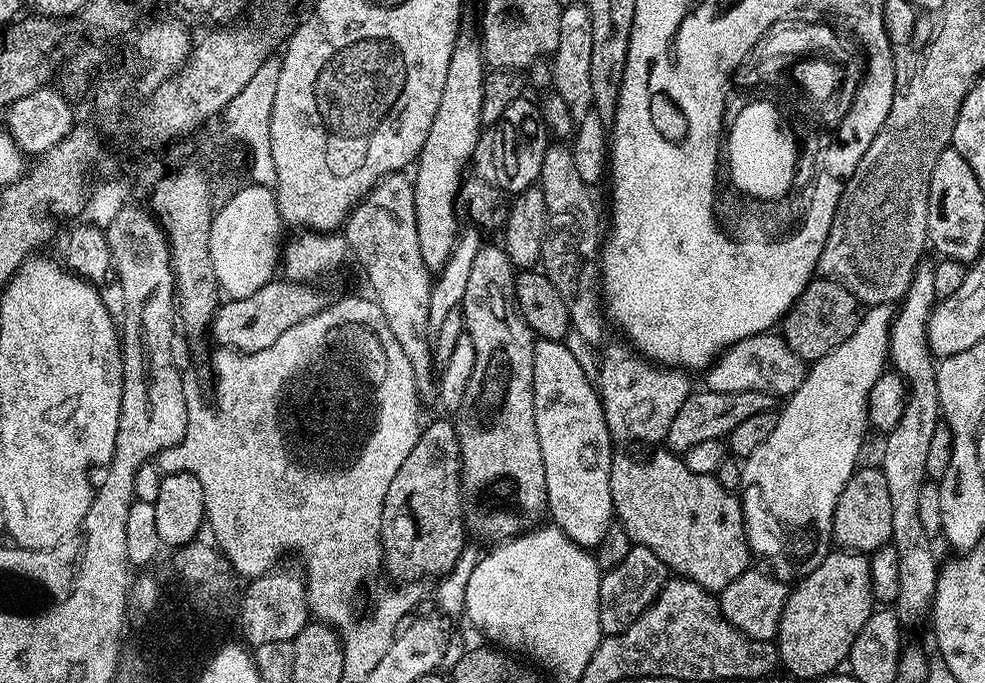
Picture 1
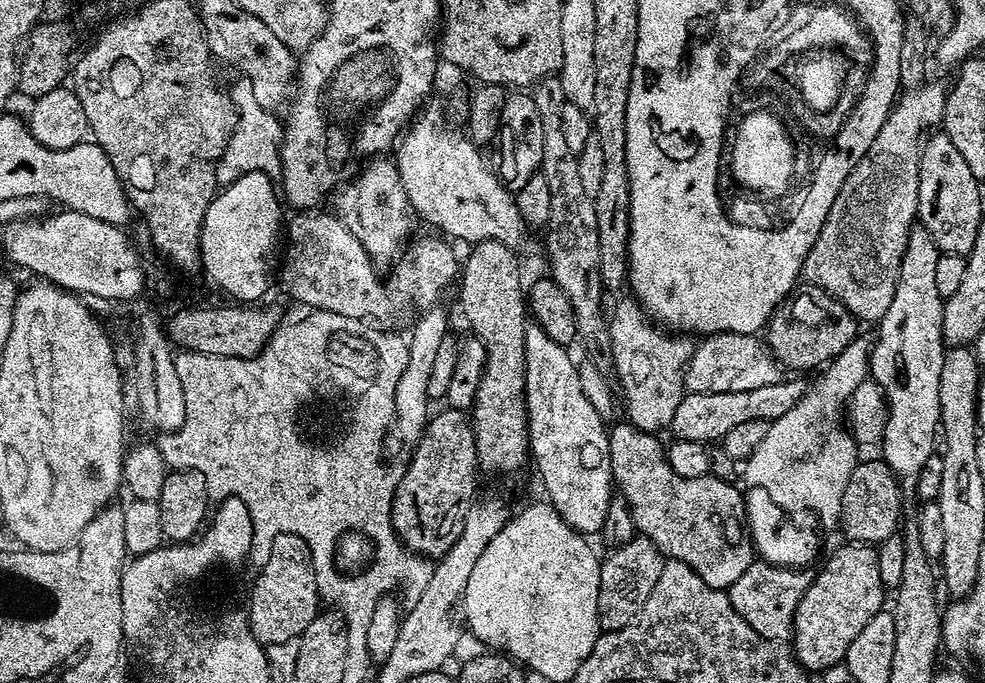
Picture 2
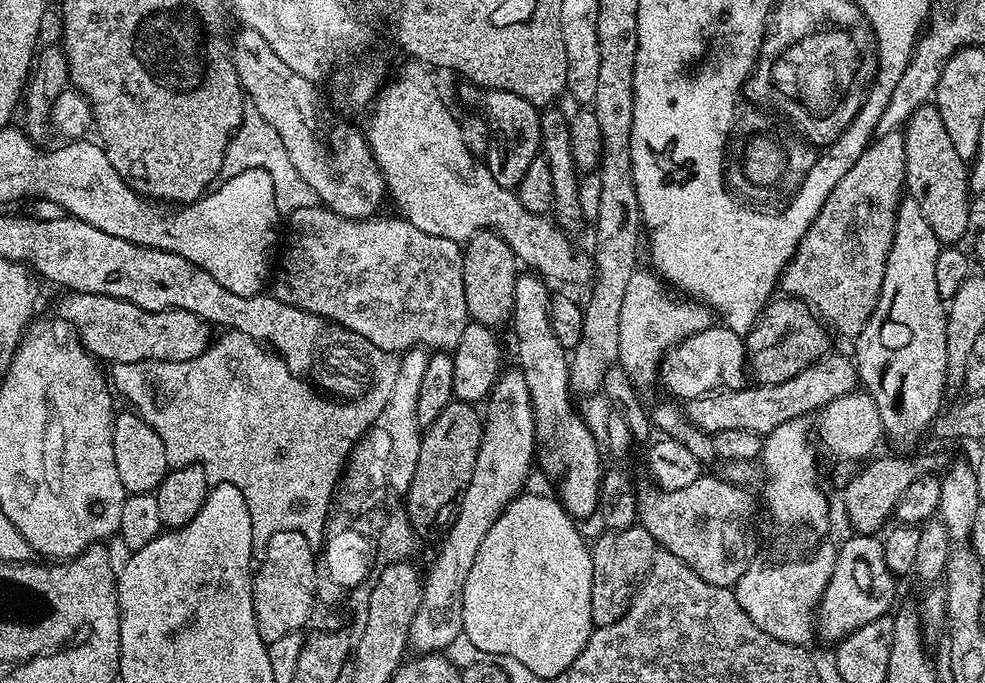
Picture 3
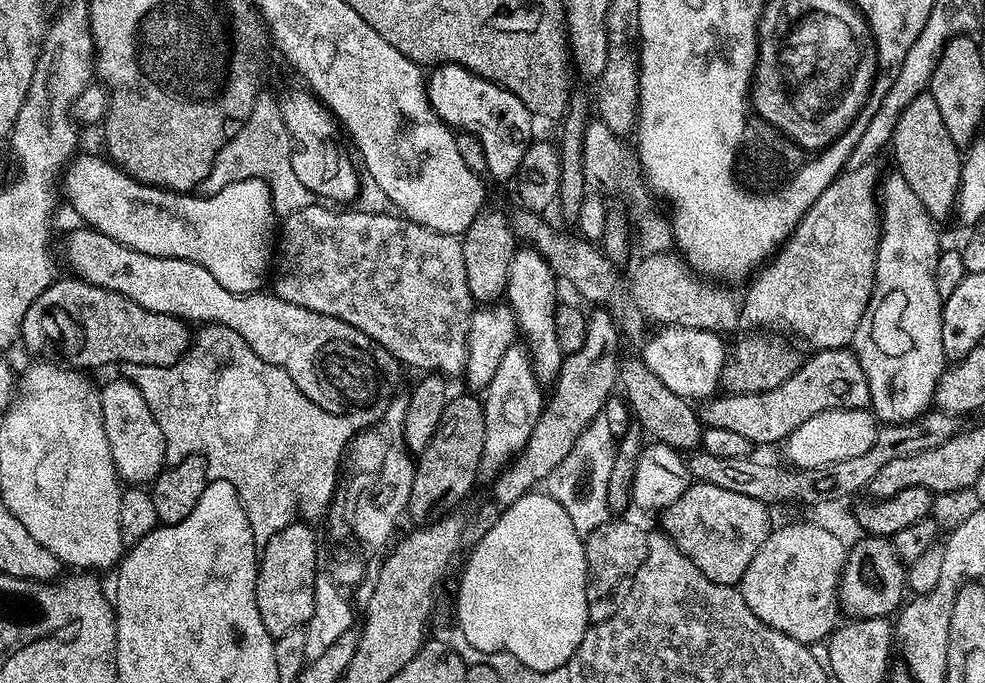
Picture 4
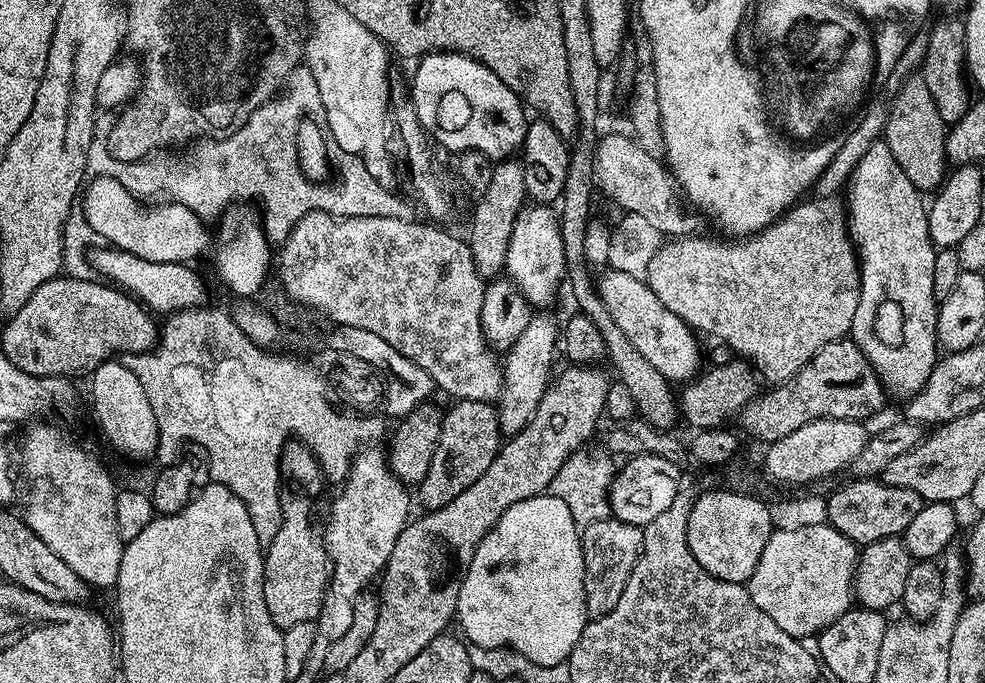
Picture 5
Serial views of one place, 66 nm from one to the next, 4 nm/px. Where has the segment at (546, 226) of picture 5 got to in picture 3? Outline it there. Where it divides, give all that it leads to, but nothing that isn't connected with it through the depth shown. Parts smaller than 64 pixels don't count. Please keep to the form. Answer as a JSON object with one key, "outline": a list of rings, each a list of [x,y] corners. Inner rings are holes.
{"outline":[[[517,275],[510,329],[516,335],[518,371],[526,378],[526,386],[530,390],[538,464],[544,467],[546,475],[560,480],[558,499],[568,515],[587,518],[596,514],[600,506],[600,484],[606,471],[605,465],[600,465],[602,444],[589,430],[577,405],[576,408],[572,405],[574,393],[568,369],[570,356],[551,328],[549,285],[539,275],[528,275],[532,276]]]}

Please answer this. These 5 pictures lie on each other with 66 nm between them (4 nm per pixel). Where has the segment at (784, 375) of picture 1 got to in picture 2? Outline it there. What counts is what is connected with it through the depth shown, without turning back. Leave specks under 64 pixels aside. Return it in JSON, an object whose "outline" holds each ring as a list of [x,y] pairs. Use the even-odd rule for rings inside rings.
{"outline":[[[717,332],[703,337],[700,345],[691,349],[684,369],[684,386],[688,392],[737,392],[738,390],[758,390],[758,386],[777,384],[782,379],[780,364],[772,357],[767,343],[759,335],[747,332]]]}

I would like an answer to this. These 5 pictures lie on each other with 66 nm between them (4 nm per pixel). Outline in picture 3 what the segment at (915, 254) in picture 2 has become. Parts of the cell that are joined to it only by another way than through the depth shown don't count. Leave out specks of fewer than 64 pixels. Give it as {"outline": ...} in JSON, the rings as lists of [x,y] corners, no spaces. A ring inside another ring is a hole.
{"outline":[[[905,198],[900,201],[900,209],[896,212],[896,229],[894,230],[894,242],[890,248],[888,261],[886,262],[886,274],[882,282],[882,290],[880,297],[876,303],[874,314],[866,322],[866,326],[862,329],[859,336],[855,337],[856,356],[854,355],[854,363],[856,366],[856,375],[859,383],[862,385],[863,391],[869,392],[874,398],[874,402],[878,406],[878,414],[880,415],[880,426],[884,429],[884,435],[887,443],[892,443],[896,450],[912,450],[916,443],[924,436],[924,431],[928,432],[942,411],[944,403],[944,388],[949,387],[948,382],[948,363],[946,362],[946,301],[938,294],[938,281],[934,279],[934,270],[938,266],[938,254],[942,245],[940,239],[934,234],[934,230],[930,230],[930,222],[926,222],[926,214],[922,214],[922,210],[918,206],[918,202],[914,202],[911,198]]]}

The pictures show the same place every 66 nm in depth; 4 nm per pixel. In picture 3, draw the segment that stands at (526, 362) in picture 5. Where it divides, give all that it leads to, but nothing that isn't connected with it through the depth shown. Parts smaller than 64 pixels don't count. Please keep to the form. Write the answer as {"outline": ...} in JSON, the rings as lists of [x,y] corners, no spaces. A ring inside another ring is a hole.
{"outline":[[[518,370],[501,371],[499,379],[492,393],[488,395],[486,407],[483,409],[484,433],[480,439],[478,458],[474,462],[474,470],[470,482],[466,486],[464,495],[456,510],[456,516],[443,533],[444,541],[436,552],[428,572],[423,577],[422,598],[418,606],[418,614],[414,614],[414,622],[410,622],[410,634],[408,635],[408,647],[416,654],[440,654],[448,649],[454,638],[464,631],[462,622],[462,594],[466,590],[466,578],[470,575],[470,566],[474,566],[474,558],[478,555],[478,546],[482,546],[482,538],[490,534],[490,526],[498,522],[498,518],[504,509],[525,491],[524,483],[534,468],[534,453],[537,451],[536,423],[534,422],[534,410],[530,402],[530,390],[526,386],[526,378]]]}

